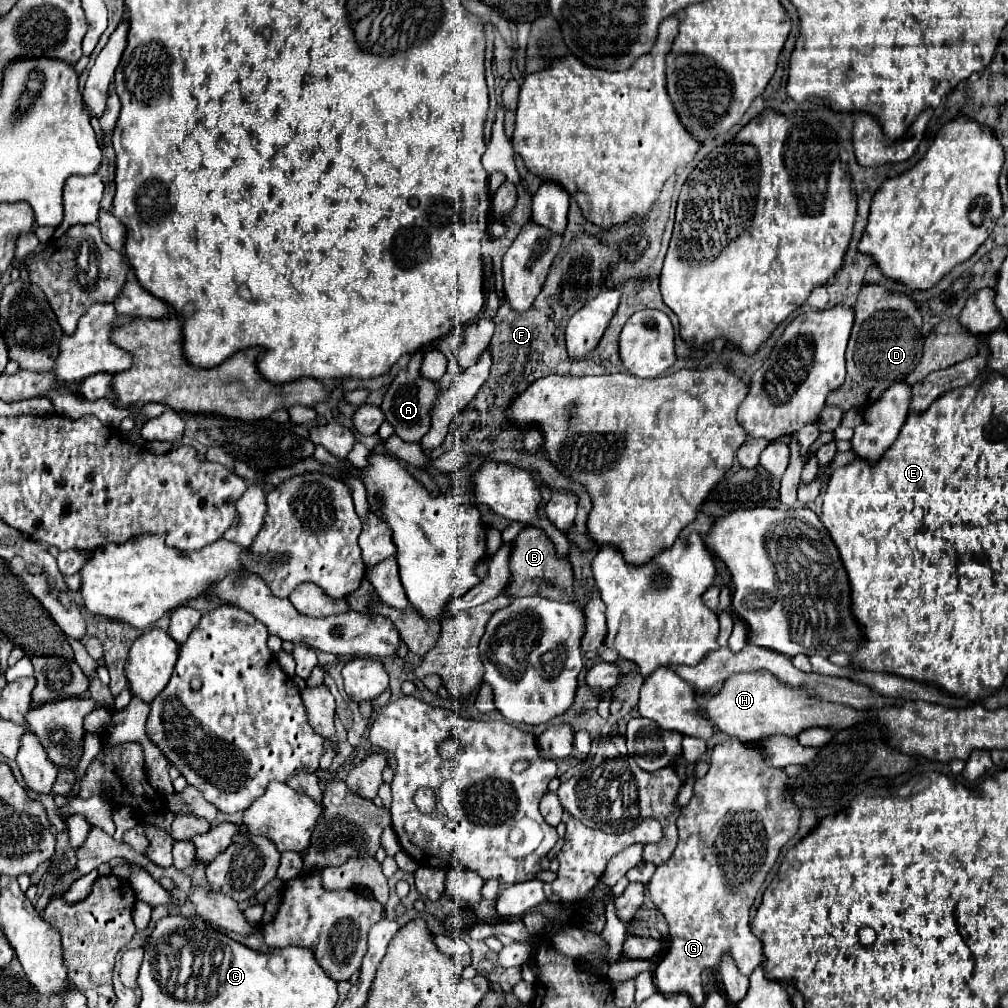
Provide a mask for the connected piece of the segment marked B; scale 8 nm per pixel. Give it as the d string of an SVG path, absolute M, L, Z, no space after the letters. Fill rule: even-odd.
M529 525L517 535L517 539L513 543L513 585L509 587L509 595L533 595L533 589L539 595L545 595L555 601L569 601L571 591L573 591L573 567L571 567L571 561L567 555L565 557L557 555L555 543L545 535L545 531ZM539 579L555 583L557 587L565 589L567 595L559 595L557 591L539 587Z

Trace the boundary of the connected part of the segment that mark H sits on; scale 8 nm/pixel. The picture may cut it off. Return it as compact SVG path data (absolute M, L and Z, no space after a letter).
M755 671L731 675L723 683L721 691L709 699L705 717L713 723L715 729L729 737L743 739L745 743L761 743L771 735L799 735L809 727L845 729L855 721L865 719L867 713L857 713L849 707L815 699L813 695L805 695L805 691L793 691L779 679L773 679L773 675L769 675L767 671Z

